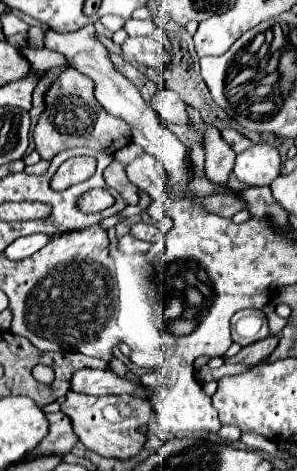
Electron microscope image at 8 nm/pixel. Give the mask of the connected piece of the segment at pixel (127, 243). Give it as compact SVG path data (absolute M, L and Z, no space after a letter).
M124 235L124 237L120 237L120 243L118 243L118 247L124 251L124 253L138 253L138 251L142 251L142 241L138 241L136 237L132 237L132 235Z

